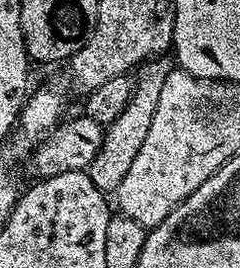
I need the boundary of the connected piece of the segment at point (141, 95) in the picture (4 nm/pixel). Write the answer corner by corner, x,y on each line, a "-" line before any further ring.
153,59
148,62
147,68
149,70
146,71
145,78
139,83
136,82
135,88
132,90
132,97
126,107
123,108
122,113
109,125
104,126
105,138
87,170
89,177
95,183
95,187
99,187
102,191
117,190
119,183
123,183
123,175
127,175
127,171
131,168
131,162
135,160
135,155
139,155
139,147
143,147
143,139
147,139
147,130
151,127
151,119
155,119
155,106
159,103
159,91
163,91
163,83
170,72
161,61
164,60

